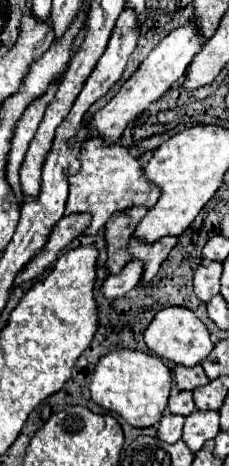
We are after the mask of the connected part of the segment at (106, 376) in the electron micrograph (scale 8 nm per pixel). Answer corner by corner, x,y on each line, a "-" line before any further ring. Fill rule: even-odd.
116,349
100,357
90,381
92,399
104,409
124,417
134,427
158,425
166,409
170,387
172,375
164,361
156,355
148,355
136,349

